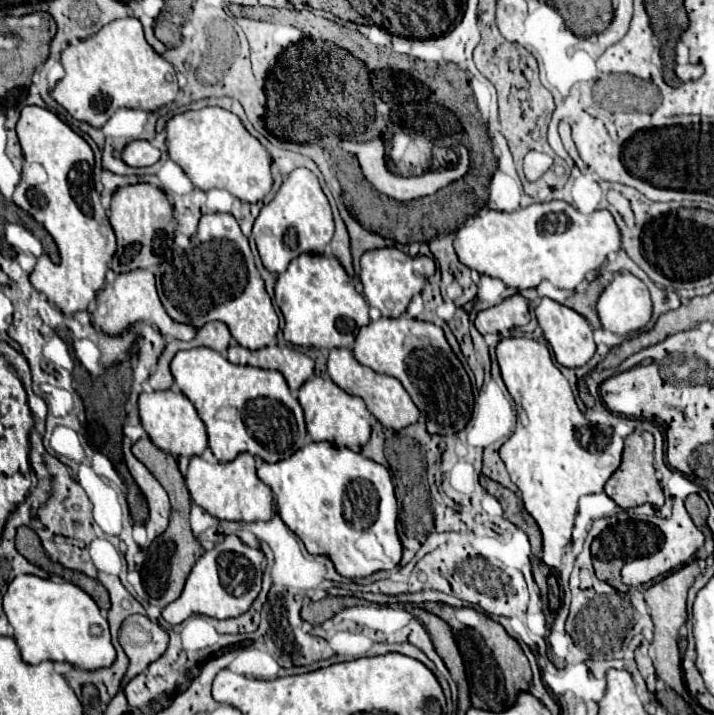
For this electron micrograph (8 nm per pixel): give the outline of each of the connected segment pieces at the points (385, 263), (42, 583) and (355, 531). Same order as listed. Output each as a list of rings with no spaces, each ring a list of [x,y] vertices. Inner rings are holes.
[[[387,246],[387,248],[375,248],[371,252],[365,252],[361,256],[361,274],[359,274],[365,300],[369,302],[369,306],[377,308],[383,316],[389,316],[389,318],[401,316],[407,310],[407,304],[411,302],[411,298],[421,292],[427,276],[431,276],[431,272],[427,272],[425,266],[435,266],[435,262],[421,254],[411,258],[399,248]]]
[[[21,574],[9,584],[3,596],[3,610],[15,630],[17,646],[27,664],[53,660],[69,662],[85,670],[97,670],[111,666],[115,660],[107,620],[101,616],[95,600],[71,582],[57,584],[39,576]],[[93,624],[101,626],[101,634],[93,636],[89,632]]]
[[[309,442],[303,448],[299,448],[293,456],[289,456],[287,460],[279,460],[275,464],[263,462],[257,468],[257,476],[273,490],[273,494],[277,498],[277,510],[279,510],[281,520],[301,538],[307,552],[313,554],[313,556],[327,556],[341,576],[345,576],[345,578],[367,578],[367,576],[373,576],[375,572],[381,572],[381,570],[393,570],[399,564],[401,554],[403,554],[403,546],[401,546],[401,540],[399,540],[399,534],[397,534],[397,514],[399,514],[399,510],[397,510],[397,500],[394,485],[391,482],[391,474],[385,466],[365,458],[361,452],[353,452],[349,448],[341,448],[341,446],[335,446],[331,442]]]

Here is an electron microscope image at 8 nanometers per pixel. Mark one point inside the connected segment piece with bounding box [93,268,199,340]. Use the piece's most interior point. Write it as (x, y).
(132, 297)

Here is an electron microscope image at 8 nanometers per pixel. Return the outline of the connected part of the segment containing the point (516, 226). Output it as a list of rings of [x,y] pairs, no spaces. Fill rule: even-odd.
[[[551,200],[509,214],[489,210],[473,216],[457,230],[453,246],[461,264],[479,274],[499,278],[509,288],[527,290],[537,288],[541,280],[549,280],[561,290],[575,290],[589,270],[597,270],[609,252],[621,248],[621,236],[607,210],[583,216],[567,202]]]

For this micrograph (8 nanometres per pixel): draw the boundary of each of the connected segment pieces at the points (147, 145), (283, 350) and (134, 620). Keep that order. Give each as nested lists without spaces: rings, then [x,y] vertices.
[[[133,140],[123,150],[123,160],[129,166],[151,166],[161,158],[161,150],[149,140]]]
[[[231,340],[227,358],[235,364],[279,370],[293,394],[297,394],[299,386],[313,374],[313,360],[307,354],[279,344],[269,344],[261,350],[249,350]]]
[[[133,614],[123,620],[119,630],[119,644],[123,646],[129,668],[125,672],[125,680],[143,672],[153,660],[157,660],[169,642],[169,634],[155,622],[151,622],[143,614]]]

